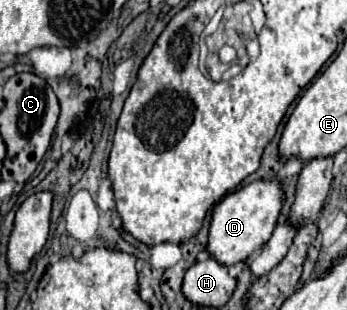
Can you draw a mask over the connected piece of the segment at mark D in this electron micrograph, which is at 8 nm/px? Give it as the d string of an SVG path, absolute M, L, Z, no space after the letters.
M278 178L272 180L256 180L240 190L228 194L212 214L210 234L208 234L208 250L210 254L224 266L232 266L240 260L250 258L258 248L262 248L268 238L272 236L282 204L284 204L284 190Z

